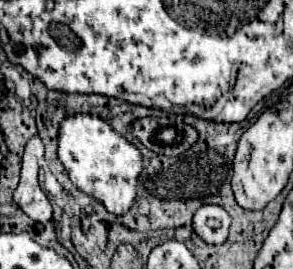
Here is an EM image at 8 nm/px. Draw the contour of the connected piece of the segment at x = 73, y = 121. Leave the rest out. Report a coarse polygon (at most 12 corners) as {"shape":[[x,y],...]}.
{"shape":[[66,115],[58,159],[106,211],[134,205],[144,159],[106,119]]}

